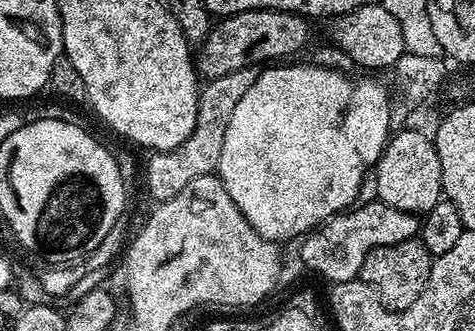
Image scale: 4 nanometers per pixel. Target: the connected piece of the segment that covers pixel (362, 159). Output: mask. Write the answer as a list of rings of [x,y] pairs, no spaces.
[[[269,64],[258,73],[255,84],[243,92],[243,96],[235,104],[235,112],[227,119],[227,133],[223,136],[223,153],[219,155],[219,164],[216,175],[227,188],[227,196],[235,200],[239,212],[259,232],[259,236],[269,239],[270,242],[280,243],[281,238],[302,237],[303,232],[309,232],[326,222],[330,216],[342,213],[343,208],[349,208],[358,201],[356,194],[360,192],[360,186],[364,184],[365,174],[374,169],[377,164],[379,152],[384,150],[387,141],[385,125],[389,122],[389,94],[377,82],[372,82],[372,77],[361,76],[358,82],[352,82],[352,77],[340,74],[337,70],[327,70],[322,66],[306,64],[306,66],[289,66],[293,64]]]

